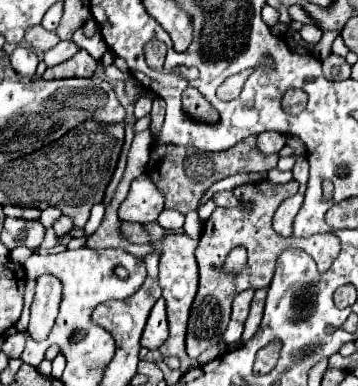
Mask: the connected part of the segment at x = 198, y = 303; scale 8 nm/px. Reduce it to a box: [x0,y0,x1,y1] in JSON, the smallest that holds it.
[186,181,340,359]

